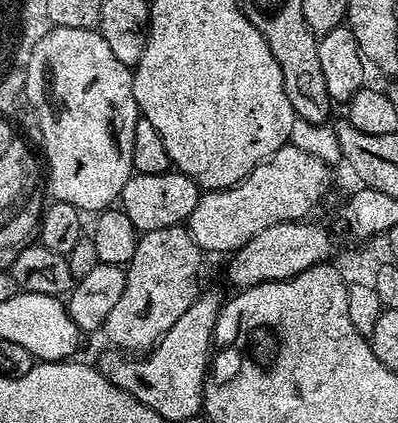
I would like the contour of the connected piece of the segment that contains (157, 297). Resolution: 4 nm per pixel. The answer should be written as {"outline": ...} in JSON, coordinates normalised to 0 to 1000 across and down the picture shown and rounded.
{"outline":[[[462,534],[362,548],[339,579],[339,608],[329,608],[319,624],[317,683],[259,766],[259,785],[284,809],[276,813],[314,835],[364,835],[384,823],[420,787],[420,778],[430,778],[430,768],[440,768],[440,759],[450,759],[450,749],[460,749],[460,740],[470,740],[495,707],[495,648],[505,641],[505,610],[505,586],[490,579]]]}

